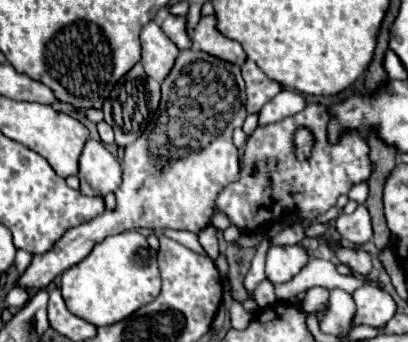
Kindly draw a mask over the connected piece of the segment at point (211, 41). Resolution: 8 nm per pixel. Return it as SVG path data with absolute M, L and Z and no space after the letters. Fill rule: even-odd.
M216 16L200 18L200 22L194 30L194 42L198 42L200 50L210 52L212 56L218 56L222 60L230 60L230 62L238 62L238 64L242 64L242 60L246 60L242 46L218 32Z

